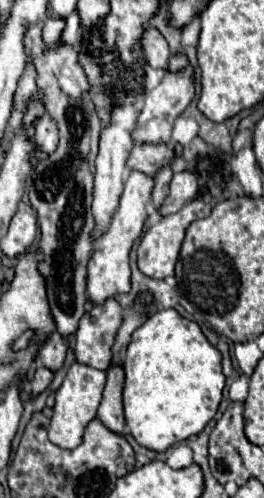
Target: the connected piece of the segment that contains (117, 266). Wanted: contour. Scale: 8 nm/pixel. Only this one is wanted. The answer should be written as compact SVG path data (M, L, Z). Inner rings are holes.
M130 172L130 178L124 184L124 192L120 196L118 208L112 216L112 222L108 230L94 240L94 252L88 262L88 286L86 296L92 304L102 304L104 300L116 296L116 294L128 294L130 292L130 266L128 266L128 254L134 244L134 240L142 234L144 222L148 218L146 214L146 200L150 198L154 188L154 180L142 172Z

